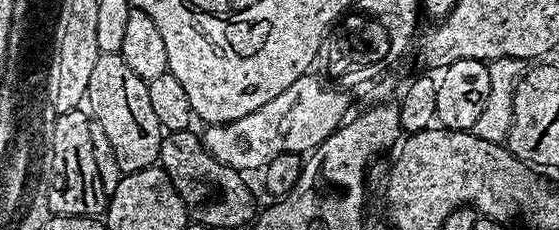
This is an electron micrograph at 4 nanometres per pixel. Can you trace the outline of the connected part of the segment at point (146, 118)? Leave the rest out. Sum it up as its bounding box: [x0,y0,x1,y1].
[85,54,165,175]

